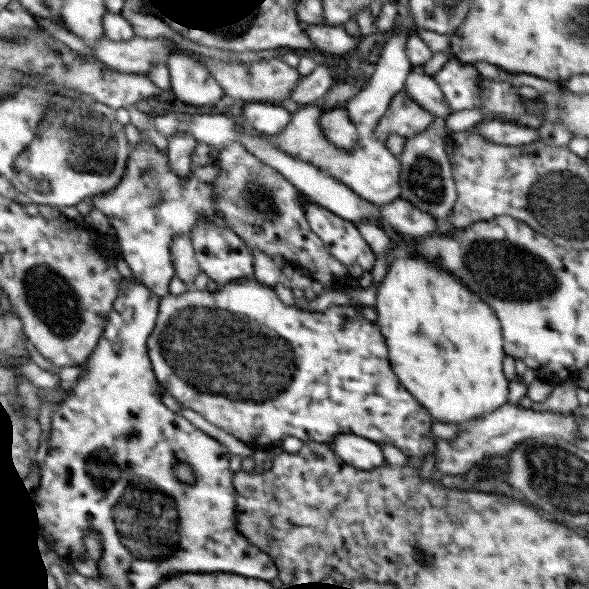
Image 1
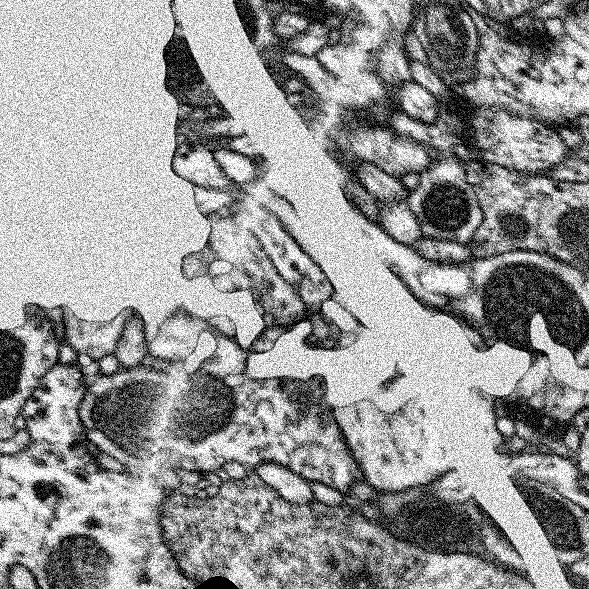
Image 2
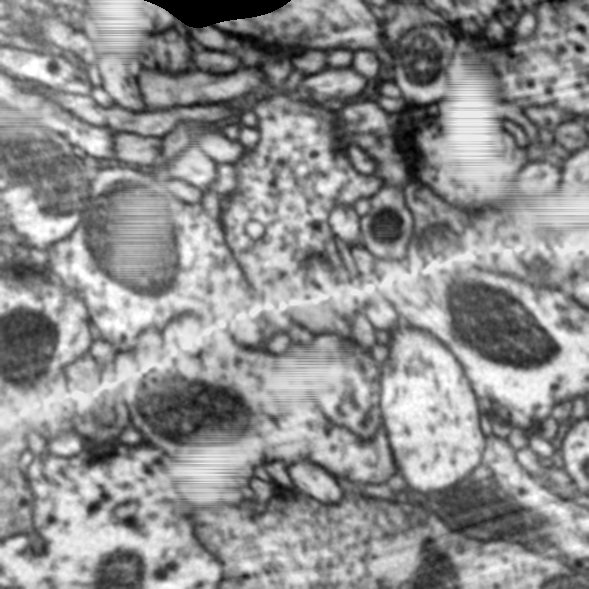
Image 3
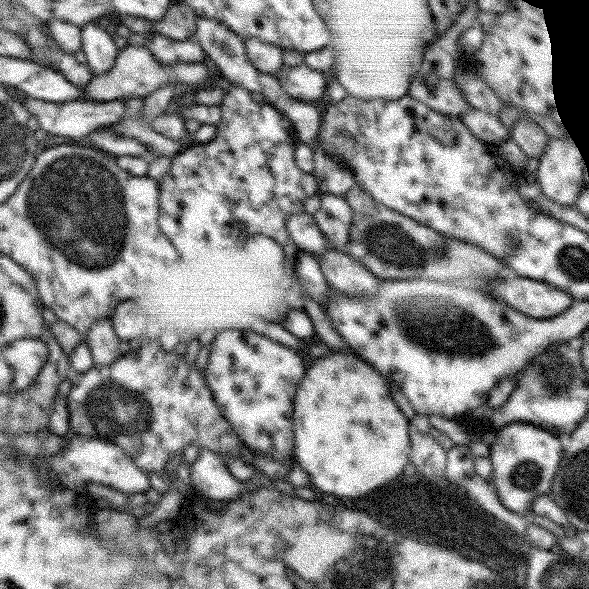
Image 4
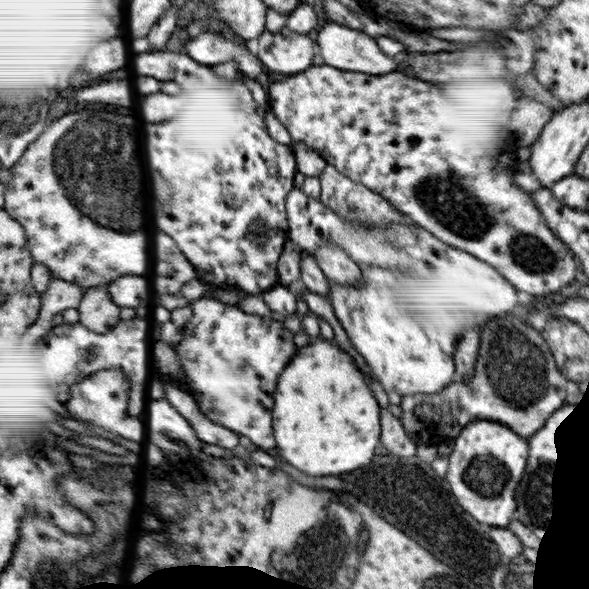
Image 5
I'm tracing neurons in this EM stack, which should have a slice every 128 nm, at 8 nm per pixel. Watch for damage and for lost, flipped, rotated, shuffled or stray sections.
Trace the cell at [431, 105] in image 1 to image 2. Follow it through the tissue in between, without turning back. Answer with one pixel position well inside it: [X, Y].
[419, 103]

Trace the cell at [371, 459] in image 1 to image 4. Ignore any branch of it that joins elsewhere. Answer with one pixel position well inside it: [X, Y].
[210, 477]

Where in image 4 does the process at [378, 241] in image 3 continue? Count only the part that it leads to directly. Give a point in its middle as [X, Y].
[336, 216]

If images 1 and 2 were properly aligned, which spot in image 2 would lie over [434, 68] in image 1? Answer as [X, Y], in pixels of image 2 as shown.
[437, 98]

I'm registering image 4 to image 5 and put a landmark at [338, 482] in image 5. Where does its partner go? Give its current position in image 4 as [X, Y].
[370, 505]

